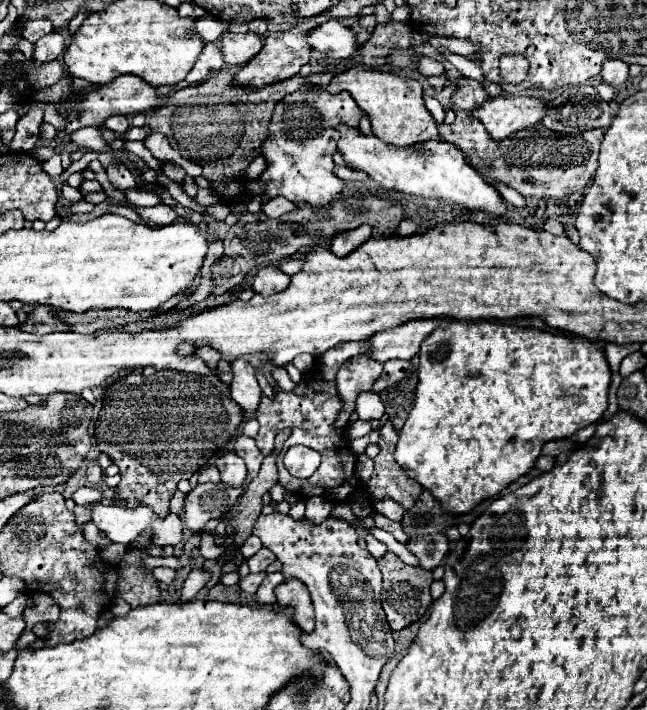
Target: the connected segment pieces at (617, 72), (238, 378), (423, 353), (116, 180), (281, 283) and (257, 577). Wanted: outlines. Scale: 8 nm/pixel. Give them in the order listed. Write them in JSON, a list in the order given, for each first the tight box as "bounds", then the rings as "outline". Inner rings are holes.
[{"bounds":[600,61,628,87],"outline":[[[604,61],[600,77],[612,87],[620,87],[628,79],[628,65],[624,61]]]},{"bounds":[230,359,262,411],"outline":[[[234,359],[230,363],[234,381],[230,385],[230,395],[232,399],[244,409],[244,411],[256,411],[260,401],[262,401],[262,389],[256,379],[256,369],[244,359]]]},{"bounds":[394,319,610,513],"outline":[[[450,319],[446,327],[438,327],[422,341],[420,349],[420,365],[418,365],[418,387],[416,387],[416,399],[414,407],[408,413],[408,419],[404,427],[400,429],[400,439],[394,451],[394,459],[406,469],[406,475],[416,479],[422,487],[432,491],[440,501],[444,511],[452,513],[468,513],[476,503],[482,499],[494,497],[502,487],[516,481],[520,475],[528,473],[540,455],[540,449],[526,449],[528,445],[540,447],[546,441],[570,437],[578,429],[596,423],[602,413],[608,407],[608,391],[610,387],[610,365],[606,361],[606,353],[590,339],[584,339],[580,335],[568,337],[566,333],[550,333],[540,331],[536,327],[516,327],[516,325],[502,325],[494,321],[480,321],[480,323],[466,323],[458,319]]]},{"bounds":[106,163,138,193],"outline":[[[118,163],[118,165],[112,165],[106,169],[108,173],[108,179],[110,183],[114,185],[114,189],[126,193],[126,191],[136,191],[138,189],[138,181],[136,177],[132,175],[132,171],[124,165],[124,163]]]},{"bounds":[252,265,290,295],"outline":[[[266,265],[260,267],[252,279],[252,289],[256,293],[264,293],[264,295],[272,295],[282,291],[284,287],[290,285],[290,275],[286,275],[284,271],[280,271],[274,265]]]},{"bounds":[240,573,266,593],"outline":[[[250,573],[248,577],[244,577],[244,579],[240,579],[240,589],[242,591],[246,591],[246,593],[256,593],[256,589],[258,589],[258,585],[262,583],[262,579],[266,577],[266,573]]]}]

